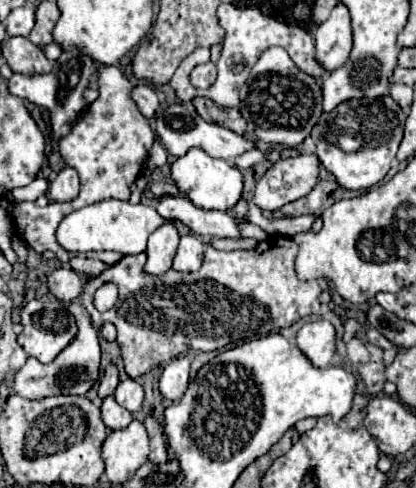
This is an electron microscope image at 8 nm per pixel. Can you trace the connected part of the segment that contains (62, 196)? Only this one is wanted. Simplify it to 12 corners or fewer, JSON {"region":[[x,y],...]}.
{"region":[[65,167],[49,185],[49,199],[67,203],[79,195],[79,177]]}

